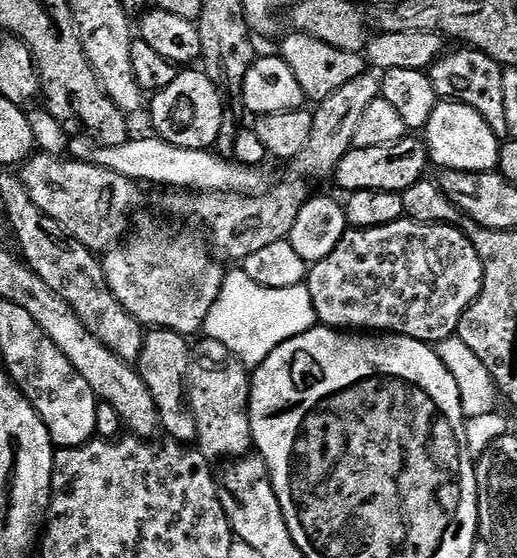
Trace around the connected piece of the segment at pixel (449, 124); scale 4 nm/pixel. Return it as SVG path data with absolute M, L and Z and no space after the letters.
M439 101L424 131L426 150L435 167L456 172L488 174L497 167L500 139L484 124L484 116L459 102Z

